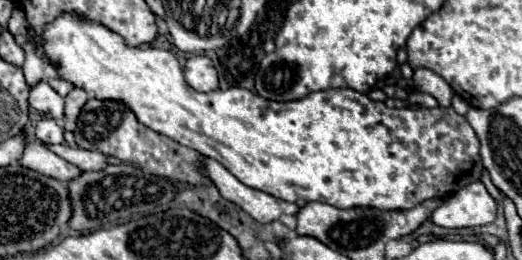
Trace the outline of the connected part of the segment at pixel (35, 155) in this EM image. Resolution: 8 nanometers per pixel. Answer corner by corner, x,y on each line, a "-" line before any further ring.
28,139
24,153
20,157
20,165
32,171
38,171
42,175
54,177
58,181
68,181
74,179
76,175
80,175
80,169
74,167
72,163
64,161
62,157
58,157
56,153
52,153
44,143

